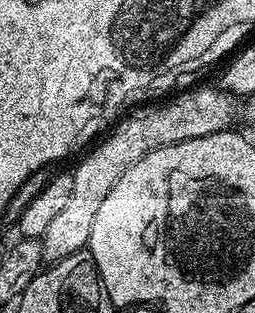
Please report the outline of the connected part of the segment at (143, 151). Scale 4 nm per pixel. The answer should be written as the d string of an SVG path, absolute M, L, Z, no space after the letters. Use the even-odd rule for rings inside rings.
M213 86L188 88L169 100L156 98L133 107L119 117L115 121L116 129L93 152L86 153L77 168L71 169L74 190L70 193L68 204L52 219L42 237L45 261L55 262L87 249L90 226L94 226L94 218L98 218L102 201L110 190L114 190L114 182L118 182L118 178L122 178L122 174L126 174L134 162L146 158L146 154L162 146L202 138L215 132L227 132L233 127L232 119L235 116L238 116L237 97L219 86Z

